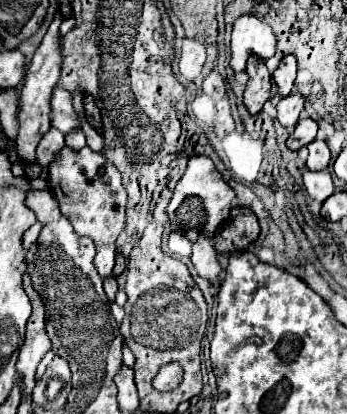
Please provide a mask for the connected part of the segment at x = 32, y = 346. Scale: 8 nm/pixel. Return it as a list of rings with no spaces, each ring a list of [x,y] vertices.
[[[25,273],[23,275],[23,289],[31,299],[33,313],[27,321],[27,331],[25,331],[25,343],[19,351],[19,361],[17,361],[17,373],[25,375],[25,395],[31,395],[31,389],[35,387],[35,369],[43,355],[51,349],[51,341],[45,333],[45,307],[37,291],[33,291],[31,279]]]

